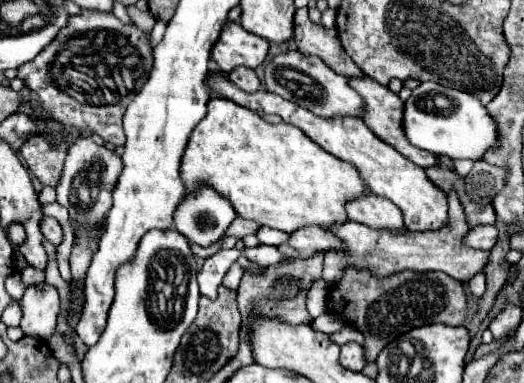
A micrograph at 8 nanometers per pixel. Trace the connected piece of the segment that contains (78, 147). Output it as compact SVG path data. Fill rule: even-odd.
M79 137L67 153L65 159L65 169L61 175L61 181L57 185L57 203L63 205L69 213L71 219L77 225L75 231L75 243L71 249L71 273L73 279L83 285L87 267L91 263L91 257L95 249L99 247L99 233L103 227L103 221L107 217L107 211L111 209L111 189L115 187L115 181L123 169L121 157L107 149L105 145L99 145L93 137Z

